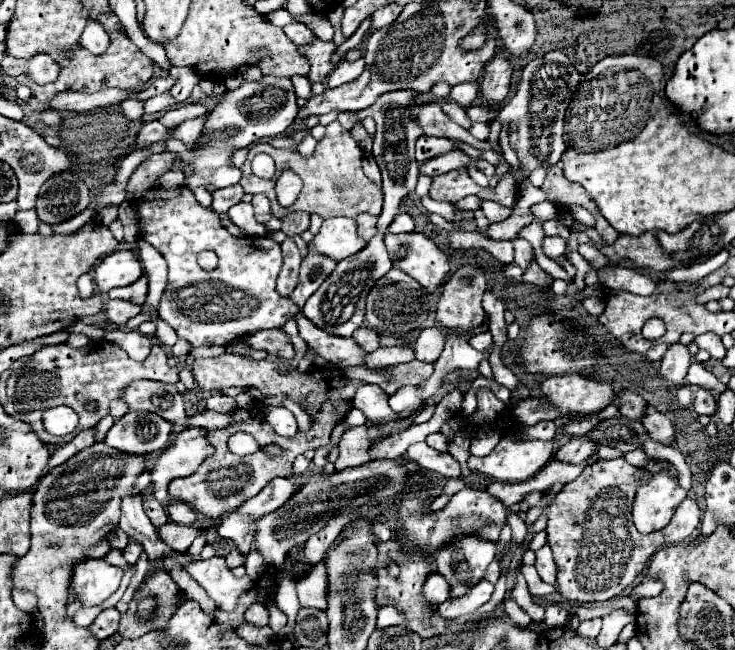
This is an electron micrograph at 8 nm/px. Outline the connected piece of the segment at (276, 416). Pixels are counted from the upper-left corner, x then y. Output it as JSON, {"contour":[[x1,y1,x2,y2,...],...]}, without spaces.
{"contour":[[269,408,267,410,267,420,275,428,275,432,281,434,281,436,297,434,295,416,287,408]]}

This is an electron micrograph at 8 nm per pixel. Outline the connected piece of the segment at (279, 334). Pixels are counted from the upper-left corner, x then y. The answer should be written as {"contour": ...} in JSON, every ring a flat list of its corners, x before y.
{"contour":[[261,330,253,336,245,338,245,344,253,350,267,350,269,354,277,354,283,358,293,358,293,346,289,344,289,336,283,330]]}

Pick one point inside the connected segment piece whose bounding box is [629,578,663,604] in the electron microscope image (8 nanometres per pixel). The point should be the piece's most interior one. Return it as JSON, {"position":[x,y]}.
{"position":[647,587]}

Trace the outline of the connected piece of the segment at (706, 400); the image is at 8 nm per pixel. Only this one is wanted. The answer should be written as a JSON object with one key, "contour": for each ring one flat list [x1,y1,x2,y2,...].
{"contour":[[699,388,699,390,695,392,693,408,695,408,695,412,697,412,697,414,715,416,715,414,717,414,717,400,715,400,715,396,713,396,709,390]]}

